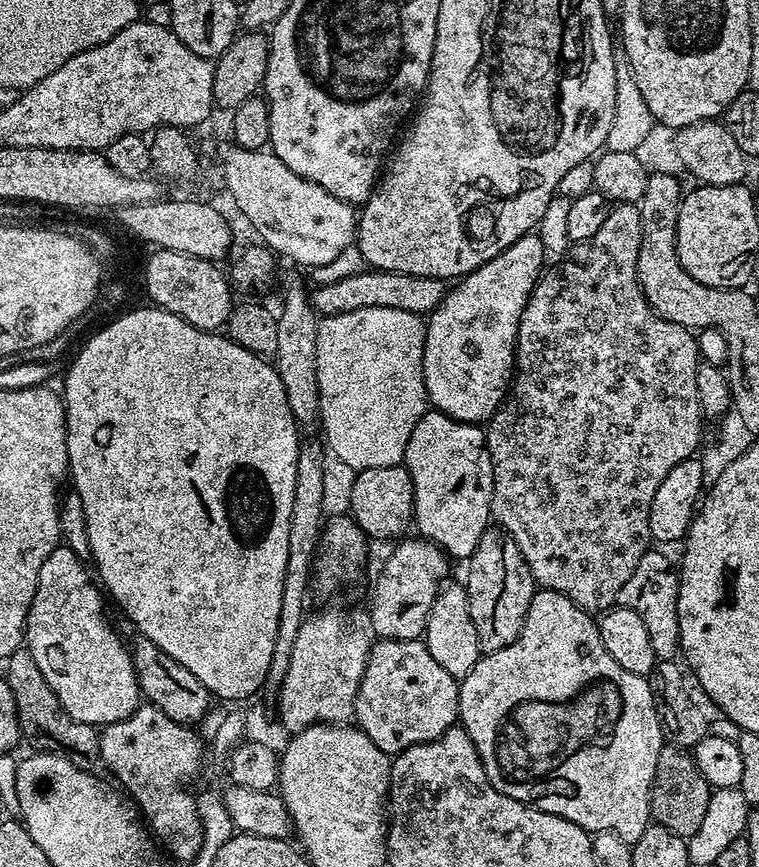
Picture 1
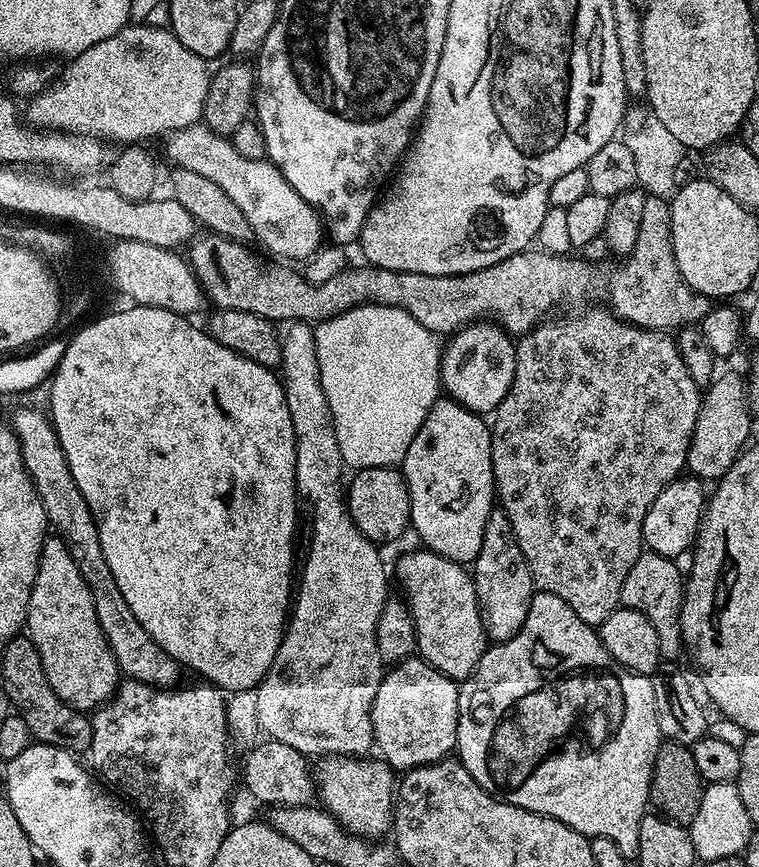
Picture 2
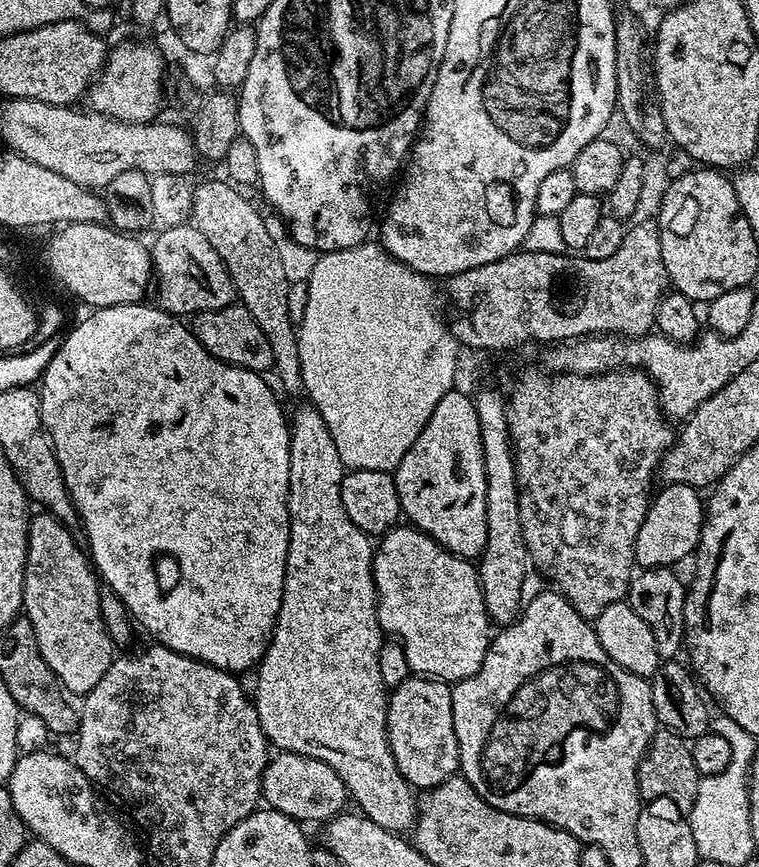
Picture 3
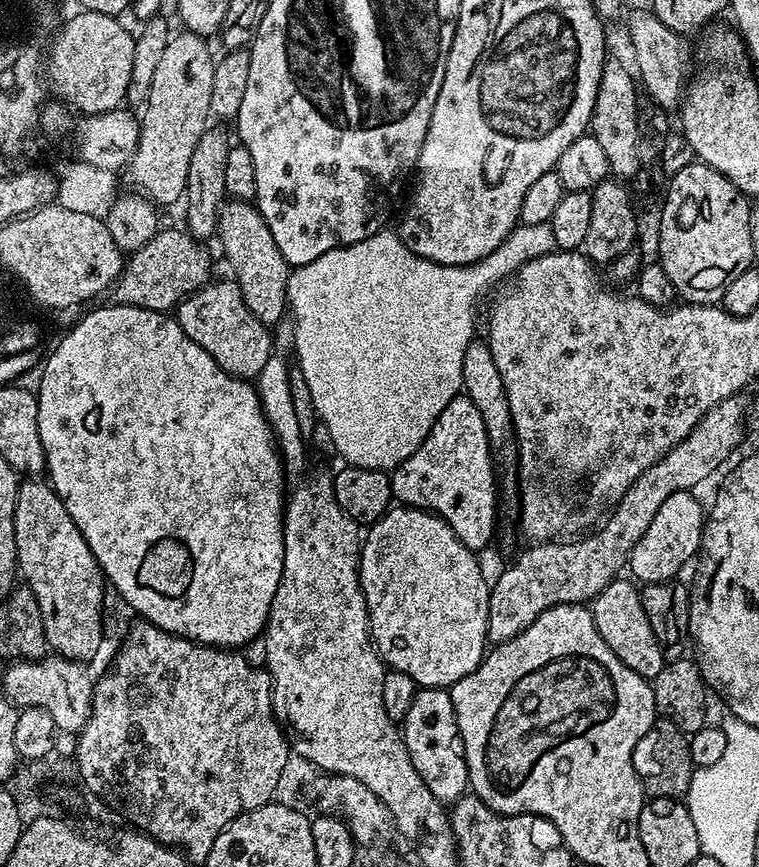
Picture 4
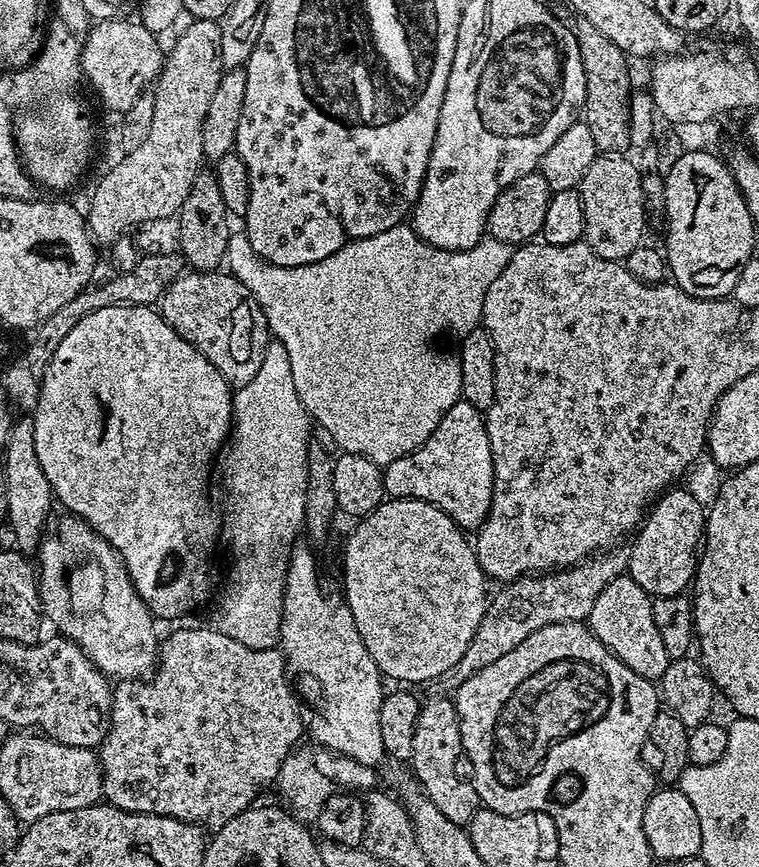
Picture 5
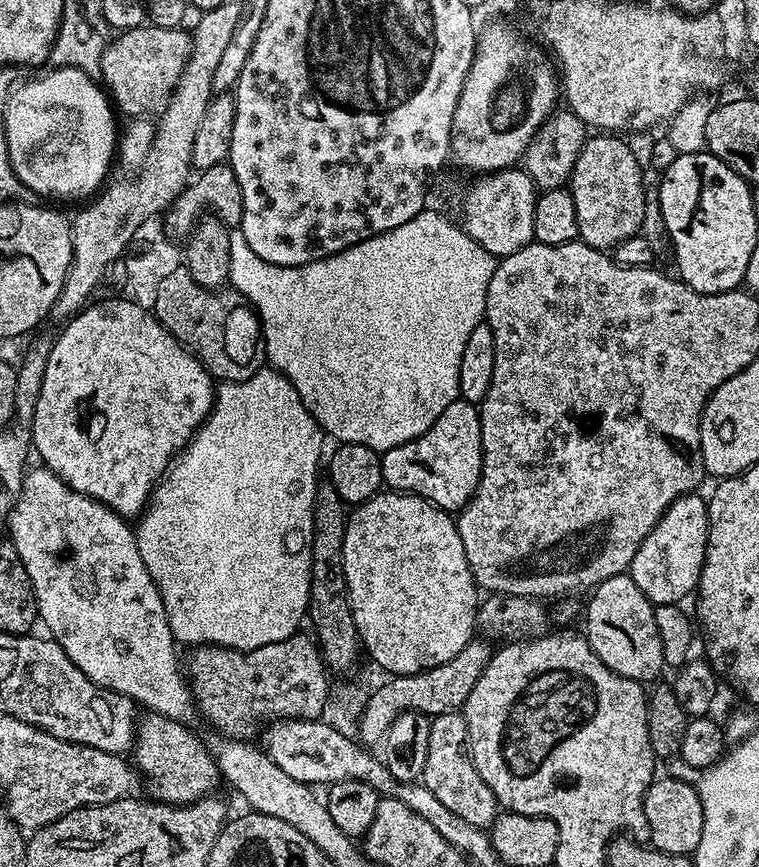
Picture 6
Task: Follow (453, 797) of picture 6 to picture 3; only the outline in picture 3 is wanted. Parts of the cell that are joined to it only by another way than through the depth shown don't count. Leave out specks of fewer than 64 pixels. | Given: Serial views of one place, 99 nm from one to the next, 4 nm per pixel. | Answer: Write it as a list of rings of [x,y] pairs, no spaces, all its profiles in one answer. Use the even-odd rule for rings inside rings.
[[[412,674],[409,675],[406,682],[391,689],[388,696],[386,730],[388,731],[388,745],[394,754],[394,762],[402,774],[402,778],[406,778],[406,782],[411,784],[413,789],[433,788],[460,772],[460,747],[458,746],[458,738],[454,734],[452,689],[445,681]]]

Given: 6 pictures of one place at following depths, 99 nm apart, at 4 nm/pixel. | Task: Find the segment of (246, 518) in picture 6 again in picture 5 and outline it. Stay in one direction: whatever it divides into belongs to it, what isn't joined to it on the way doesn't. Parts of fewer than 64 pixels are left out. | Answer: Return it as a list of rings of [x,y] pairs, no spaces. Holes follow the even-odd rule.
[[[269,339],[266,346],[266,358],[262,358],[262,370],[246,382],[246,386],[235,389],[232,398],[232,430],[230,439],[226,445],[224,456],[224,492],[228,495],[228,512],[232,515],[232,522],[228,526],[232,538],[232,548],[236,551],[236,569],[232,576],[236,579],[236,585],[225,594],[220,605],[216,608],[216,620],[214,626],[222,634],[230,638],[238,638],[242,646],[250,646],[253,650],[266,650],[277,647],[280,643],[280,627],[282,626],[282,602],[284,601],[284,583],[286,582],[286,570],[292,557],[293,548],[297,547],[299,536],[302,536],[304,515],[306,514],[306,480],[307,480],[307,447],[314,437],[314,421],[308,415],[306,406],[298,398],[298,390],[294,390],[294,374],[290,371],[290,358],[286,355],[286,346],[278,339]]]

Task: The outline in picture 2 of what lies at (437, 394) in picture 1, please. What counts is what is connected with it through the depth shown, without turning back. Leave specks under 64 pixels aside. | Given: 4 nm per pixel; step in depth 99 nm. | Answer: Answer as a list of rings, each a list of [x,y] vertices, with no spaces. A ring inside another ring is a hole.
[[[491,322],[470,323],[455,333],[443,345],[443,349],[444,353],[440,359],[440,382],[443,391],[451,399],[456,400],[462,406],[466,406],[472,412],[495,413],[496,407],[502,402],[502,398],[506,398],[506,394],[514,382],[516,346],[513,337],[509,336],[503,328]]]

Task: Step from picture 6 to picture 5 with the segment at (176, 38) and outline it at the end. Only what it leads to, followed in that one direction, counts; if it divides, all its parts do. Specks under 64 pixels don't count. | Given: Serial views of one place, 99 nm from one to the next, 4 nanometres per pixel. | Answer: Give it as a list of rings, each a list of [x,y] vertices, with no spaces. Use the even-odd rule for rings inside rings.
[[[117,18],[93,23],[80,52],[83,79],[100,95],[100,100],[115,114],[123,114],[134,106],[138,94],[155,85],[164,67],[165,49],[160,49],[157,33],[151,32],[135,19]]]

